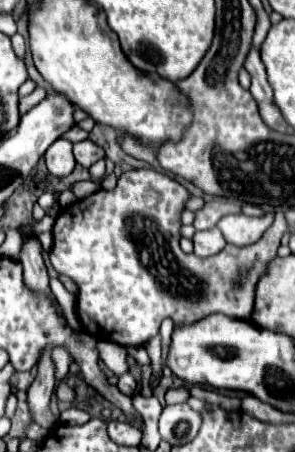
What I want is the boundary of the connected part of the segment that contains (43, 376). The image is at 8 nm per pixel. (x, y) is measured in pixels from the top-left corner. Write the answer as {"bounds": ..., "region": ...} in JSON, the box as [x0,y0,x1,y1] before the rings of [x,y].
{"bounds":[27,346,57,430],"region":[[[47,346],[41,350],[39,362],[37,362],[37,378],[33,380],[33,384],[27,390],[31,418],[47,430],[51,430],[57,424],[57,416],[53,416],[47,410],[53,388],[55,388],[55,364],[51,360],[51,350],[53,350],[53,346]]]}

